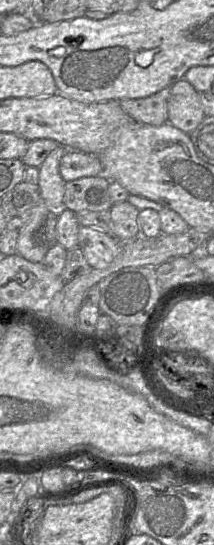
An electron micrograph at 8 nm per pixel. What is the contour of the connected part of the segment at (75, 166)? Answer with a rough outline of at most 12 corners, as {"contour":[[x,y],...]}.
{"contour":[[67,150],[59,173],[66,183],[98,176],[98,156]]}

